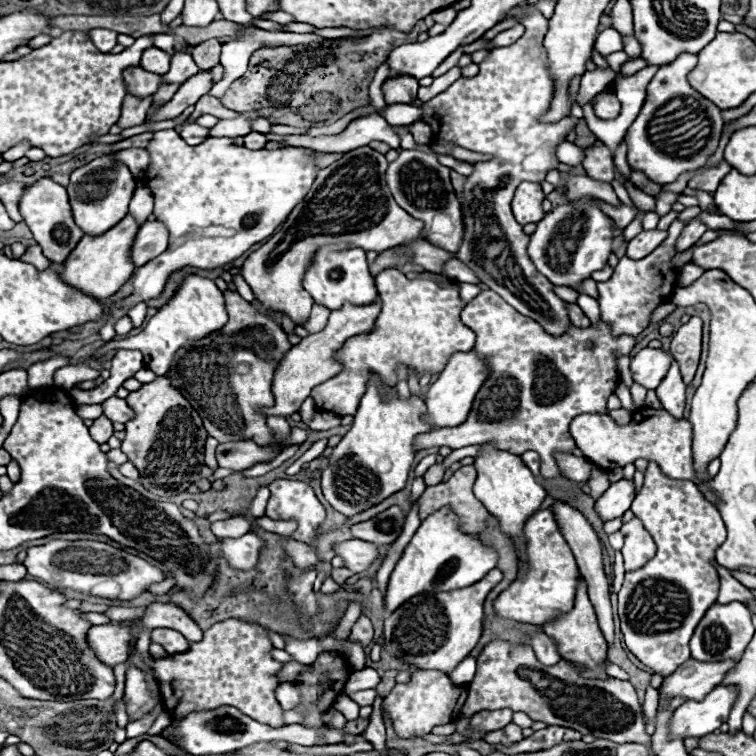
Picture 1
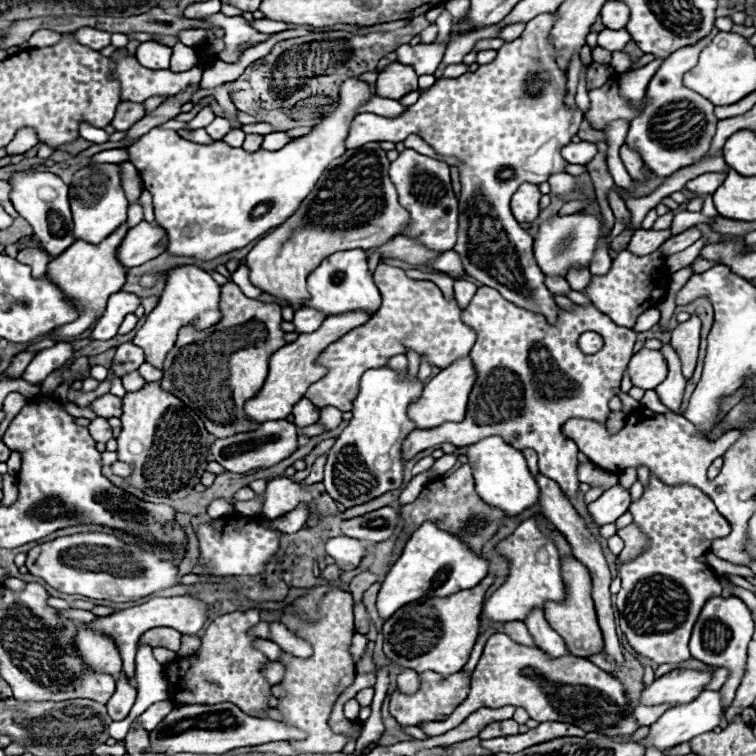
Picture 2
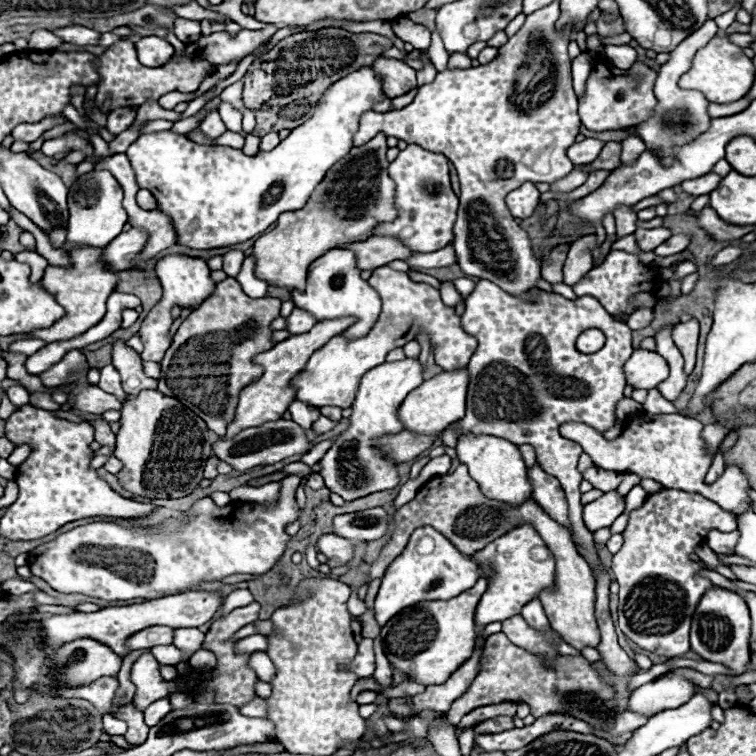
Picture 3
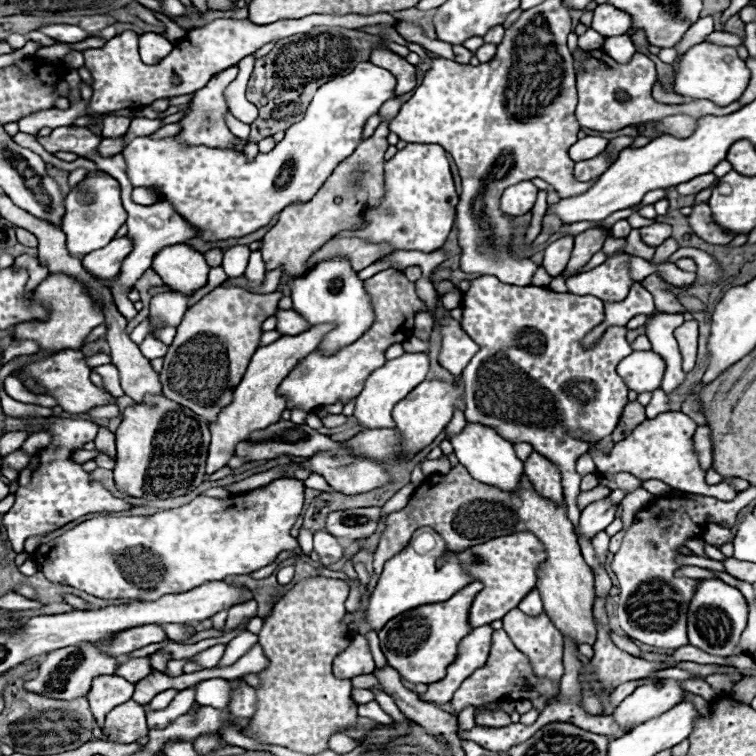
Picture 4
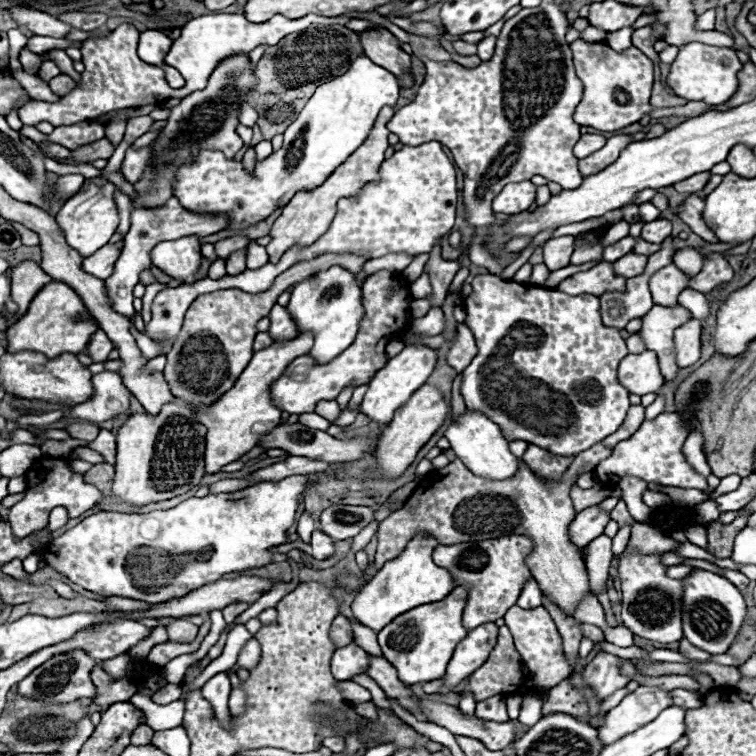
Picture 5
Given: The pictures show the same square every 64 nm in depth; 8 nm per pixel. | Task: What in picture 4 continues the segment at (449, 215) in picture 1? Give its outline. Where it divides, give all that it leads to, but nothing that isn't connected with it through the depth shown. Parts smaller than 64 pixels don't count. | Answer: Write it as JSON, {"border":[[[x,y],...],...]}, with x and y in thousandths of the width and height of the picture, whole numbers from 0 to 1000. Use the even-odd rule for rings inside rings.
{"border":[[[540,190],[511,214],[511,259],[505,262],[503,280],[484,275],[479,280],[487,296],[476,304],[455,304],[444,315],[479,315],[489,320],[516,320],[526,331],[574,333],[587,325],[603,288],[606,257],[595,230],[595,217],[587,196],[579,190]]]}

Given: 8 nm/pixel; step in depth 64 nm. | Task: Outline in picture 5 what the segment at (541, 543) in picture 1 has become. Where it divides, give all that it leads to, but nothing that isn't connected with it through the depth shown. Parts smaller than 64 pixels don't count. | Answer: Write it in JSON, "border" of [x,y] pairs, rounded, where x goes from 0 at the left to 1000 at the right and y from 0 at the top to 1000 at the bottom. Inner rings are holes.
{"border":[[[683,706],[651,714],[635,714],[635,717],[579,722],[574,728],[574,746],[598,754],[606,775],[624,772],[614,804],[614,828],[619,833],[640,823],[656,823],[672,810],[675,802],[683,799],[688,778],[693,778],[693,770],[698,770],[698,765],[704,765],[696,749],[696,738],[698,733],[704,733],[704,728],[706,717],[698,709],[683,709]]]}

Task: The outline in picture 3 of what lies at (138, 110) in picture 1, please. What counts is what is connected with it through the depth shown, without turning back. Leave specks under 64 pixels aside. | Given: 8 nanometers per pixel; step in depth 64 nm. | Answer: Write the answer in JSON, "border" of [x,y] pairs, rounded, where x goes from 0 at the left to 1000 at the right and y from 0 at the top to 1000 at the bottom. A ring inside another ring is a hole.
{"border":[[[161,140],[159,146],[148,146],[143,151],[143,175],[148,175],[148,177],[164,175],[180,159],[180,148],[183,148],[180,140],[175,140],[175,143]]]}

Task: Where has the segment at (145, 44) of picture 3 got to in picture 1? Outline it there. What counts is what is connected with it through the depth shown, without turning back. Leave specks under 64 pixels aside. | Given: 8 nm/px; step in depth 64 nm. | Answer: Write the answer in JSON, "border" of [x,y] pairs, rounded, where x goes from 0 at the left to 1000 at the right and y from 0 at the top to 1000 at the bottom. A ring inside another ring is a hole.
{"border":[[[198,63],[188,71],[188,82],[185,87],[196,95],[206,95],[206,98],[220,98],[225,90],[225,74],[212,66],[212,63]]]}

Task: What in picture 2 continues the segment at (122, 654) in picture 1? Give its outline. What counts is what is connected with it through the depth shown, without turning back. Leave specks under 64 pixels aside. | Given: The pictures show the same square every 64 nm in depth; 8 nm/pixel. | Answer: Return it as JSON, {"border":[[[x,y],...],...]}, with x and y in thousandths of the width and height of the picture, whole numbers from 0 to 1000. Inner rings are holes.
{"border":[[[108,833],[101,841],[101,854],[119,884],[143,892],[159,889],[161,870],[153,860],[153,849],[148,849],[143,839],[127,839],[127,833]]]}

